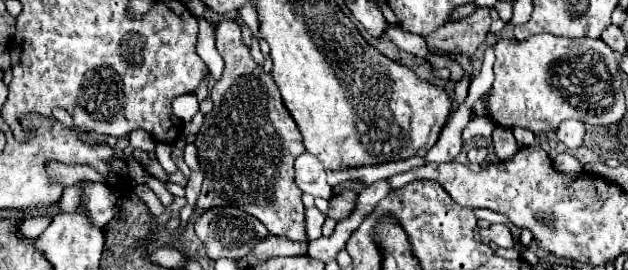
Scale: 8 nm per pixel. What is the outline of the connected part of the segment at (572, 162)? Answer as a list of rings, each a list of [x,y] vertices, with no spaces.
[[[568,153],[558,154],[553,159],[553,166],[558,172],[571,175],[577,175],[583,171],[581,163]]]

